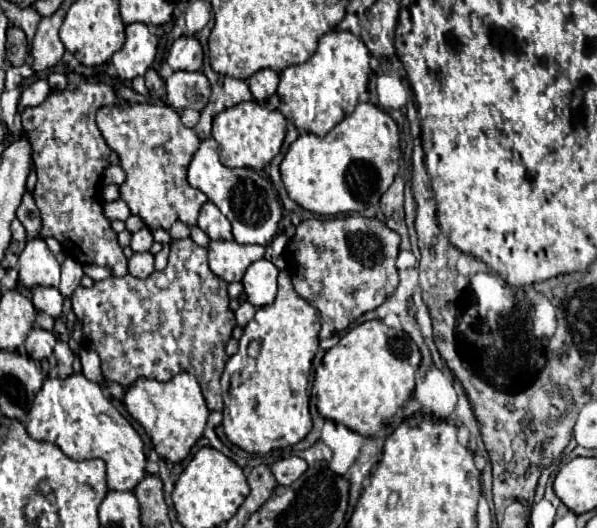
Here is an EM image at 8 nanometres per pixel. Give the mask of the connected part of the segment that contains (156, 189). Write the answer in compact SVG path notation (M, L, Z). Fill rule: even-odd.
M163 104L103 106L97 112L97 126L125 170L125 182L119 192L131 214L139 216L151 230L169 230L177 220L195 226L199 210L207 202L207 196L187 182L187 166L201 144L195 130L187 128L181 116Z

